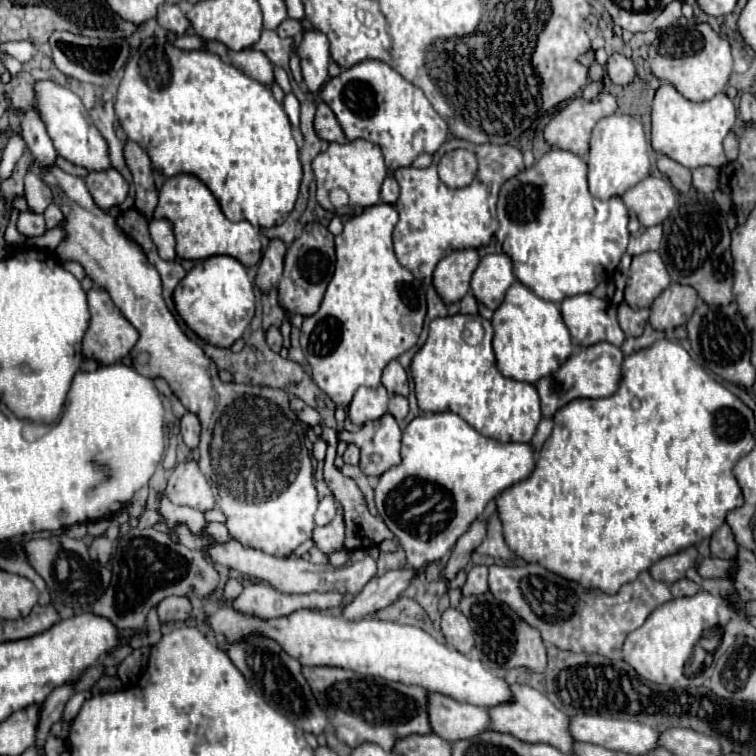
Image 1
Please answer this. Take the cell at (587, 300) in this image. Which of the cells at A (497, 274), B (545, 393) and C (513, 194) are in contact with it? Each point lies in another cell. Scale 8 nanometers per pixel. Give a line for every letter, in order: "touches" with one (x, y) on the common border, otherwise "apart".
A: apart
B: touches (600, 341)
C: touches (576, 294)

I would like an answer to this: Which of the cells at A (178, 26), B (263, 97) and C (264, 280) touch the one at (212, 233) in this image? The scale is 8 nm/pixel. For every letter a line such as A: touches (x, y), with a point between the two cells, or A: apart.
A: apart
B: touches (212, 195)
C: touches (259, 261)

